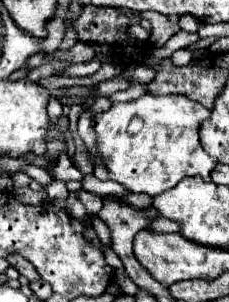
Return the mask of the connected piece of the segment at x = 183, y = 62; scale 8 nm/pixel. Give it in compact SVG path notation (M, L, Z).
M181 48L172 54L170 59L175 66L187 66L192 61L191 50L188 48Z

